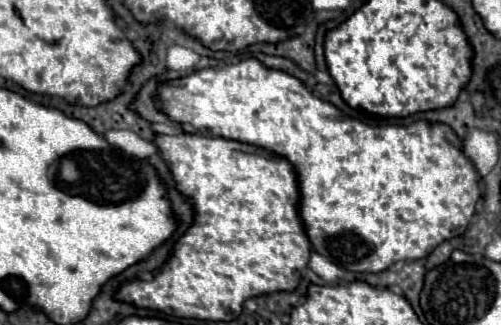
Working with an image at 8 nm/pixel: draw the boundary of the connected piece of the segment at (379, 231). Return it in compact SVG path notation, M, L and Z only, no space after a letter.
M245 59L237 65L227 65L223 69L201 69L195 71L183 79L175 79L169 81L165 85L159 87L159 95L163 99L161 103L161 111L167 113L169 119L177 121L177 123L191 123L199 133L209 135L209 137L225 137L225 139L235 139L235 141L243 141L249 145L257 145L263 147L267 151L273 151L281 157L285 157L287 161L291 161L297 167L299 173L299 191L301 191L301 217L303 223L307 225L307 235L311 239L311 245L317 253L325 255L329 261L341 265L347 271L353 273L381 273L385 269L389 269L393 263L397 261L413 261L413 259L423 259L427 257L437 245L441 245L447 239L459 237L467 231L471 217L475 213L475 205L477 201L483 197L479 181L481 175L477 173L475 165L471 163L471 159L465 155L463 151L463 141L455 135L455 131L445 125L445 123L429 123L429 121L415 121L407 127L403 125L383 125L383 127L371 127L365 125L361 121L355 119L347 119L333 103L329 101L321 101L317 99L297 77L285 73L285 71L277 71L277 69L267 69L263 67L257 59Z

